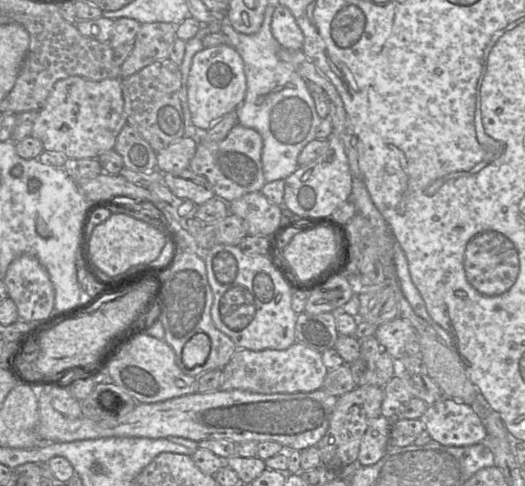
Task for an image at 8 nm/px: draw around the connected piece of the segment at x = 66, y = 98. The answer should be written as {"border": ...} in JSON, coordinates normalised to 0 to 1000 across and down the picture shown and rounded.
{"border":[[[133,156],[105,171],[72,228],[59,280],[80,292],[86,311],[120,315],[137,327],[187,327],[192,317],[217,307],[221,286],[240,255],[229,160],[177,167]]]}

